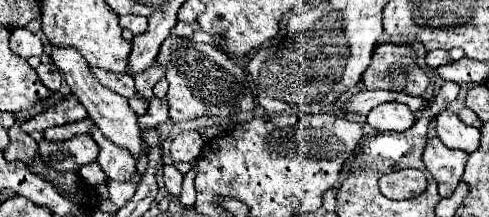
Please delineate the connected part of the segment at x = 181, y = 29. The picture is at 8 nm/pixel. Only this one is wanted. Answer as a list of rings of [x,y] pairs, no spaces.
[[[179,21],[179,23],[173,27],[173,33],[175,33],[175,35],[179,35],[179,37],[187,37],[187,39],[191,39],[195,31],[199,31],[197,23],[183,23],[183,21]]]

